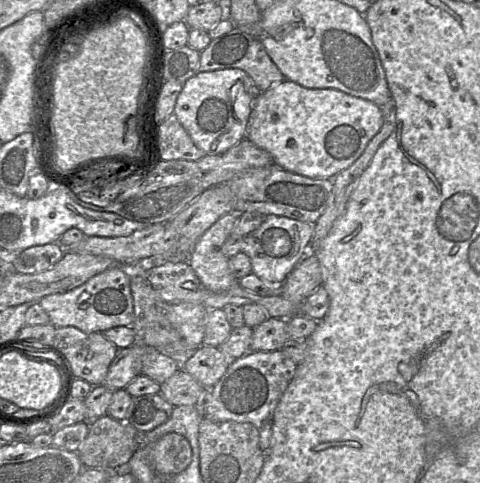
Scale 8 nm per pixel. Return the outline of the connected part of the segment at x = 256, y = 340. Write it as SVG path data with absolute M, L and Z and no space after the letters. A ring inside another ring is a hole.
M268 317L260 325L253 328L250 350L281 350L287 338L287 321L282 318Z

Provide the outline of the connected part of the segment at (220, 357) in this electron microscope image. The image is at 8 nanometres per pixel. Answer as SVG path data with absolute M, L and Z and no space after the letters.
M201 345L181 368L209 389L222 378L230 362L219 347Z

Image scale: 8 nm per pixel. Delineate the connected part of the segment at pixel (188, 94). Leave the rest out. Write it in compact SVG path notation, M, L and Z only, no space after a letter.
M241 69L198 72L183 84L176 99L174 115L196 147L208 155L222 154L246 138L252 105L259 93L253 80Z

